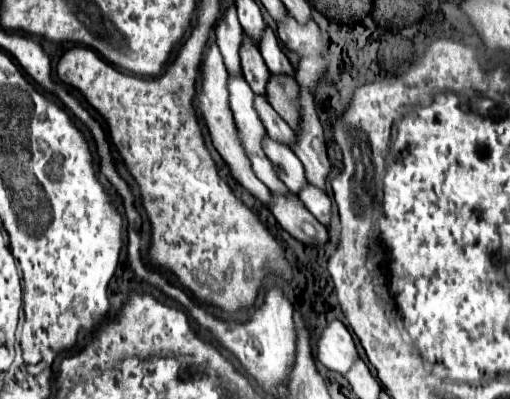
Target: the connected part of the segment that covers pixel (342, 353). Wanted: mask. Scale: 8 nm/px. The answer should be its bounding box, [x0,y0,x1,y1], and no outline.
[317,320,355,374]

